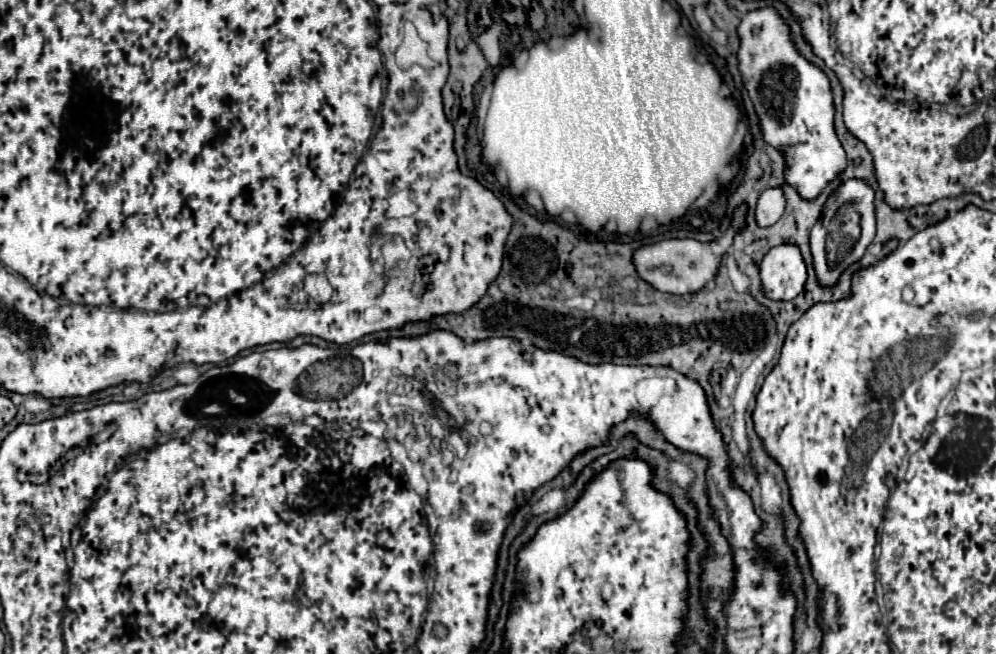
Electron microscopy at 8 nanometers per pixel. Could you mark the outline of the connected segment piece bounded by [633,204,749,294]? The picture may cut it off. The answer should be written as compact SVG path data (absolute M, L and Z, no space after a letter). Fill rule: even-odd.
M739 204L733 210L733 220L731 226L727 228L727 232L721 236L721 240L717 242L697 242L697 240L661 240L657 244L649 244L643 246L639 250L633 252L633 264L637 274L649 282L653 288L657 288L659 292L669 292L669 294L691 294L695 290L701 290L711 278L715 278L717 270L719 270L719 262L721 256L727 252L727 248L731 246L733 238L745 228L745 218L747 218L747 204Z

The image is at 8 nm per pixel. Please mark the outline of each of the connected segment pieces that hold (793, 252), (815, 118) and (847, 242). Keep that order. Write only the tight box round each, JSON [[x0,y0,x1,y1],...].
[[759,244,807,296],[739,8,847,200],[811,180,875,288]]

